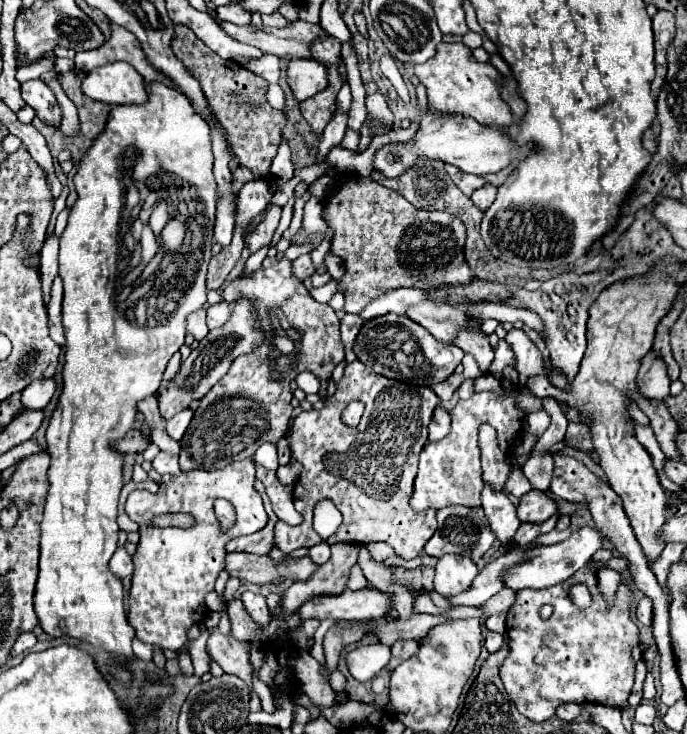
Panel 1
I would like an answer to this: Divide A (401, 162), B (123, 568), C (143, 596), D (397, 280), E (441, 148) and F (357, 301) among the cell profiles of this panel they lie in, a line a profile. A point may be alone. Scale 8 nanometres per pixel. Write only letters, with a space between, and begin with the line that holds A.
A E
B
C
D F

